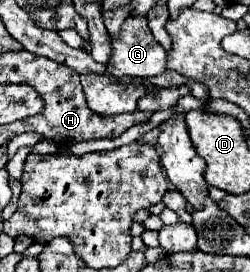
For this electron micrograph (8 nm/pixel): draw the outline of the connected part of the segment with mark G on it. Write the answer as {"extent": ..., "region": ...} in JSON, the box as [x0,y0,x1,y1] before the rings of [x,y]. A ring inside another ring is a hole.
{"extent":[107,17,167,77],"region":[[[127,17],[121,35],[111,39],[113,57],[107,63],[115,77],[155,77],[165,71],[167,51],[153,39],[145,17]]]}

